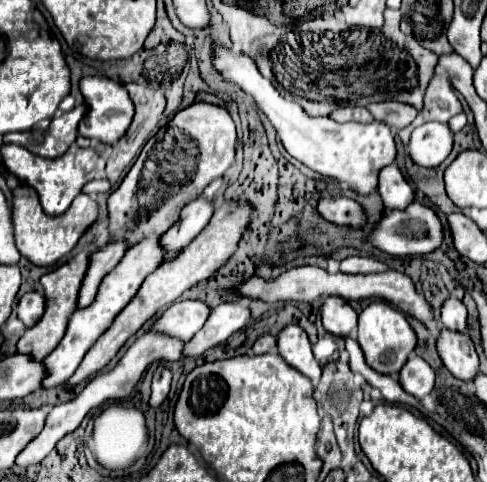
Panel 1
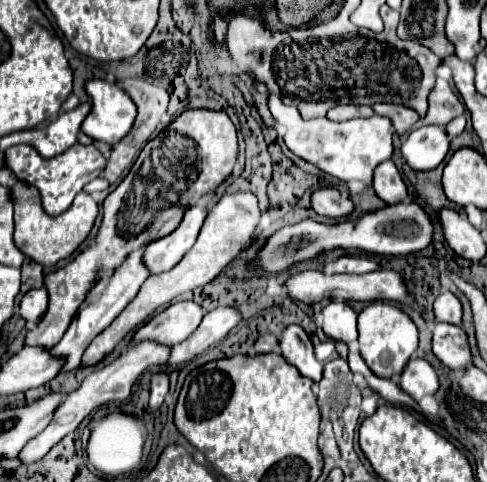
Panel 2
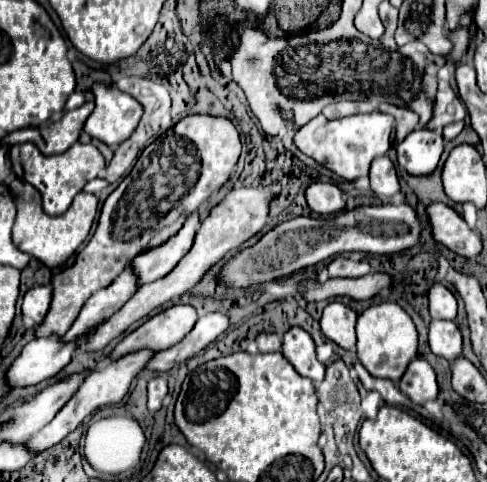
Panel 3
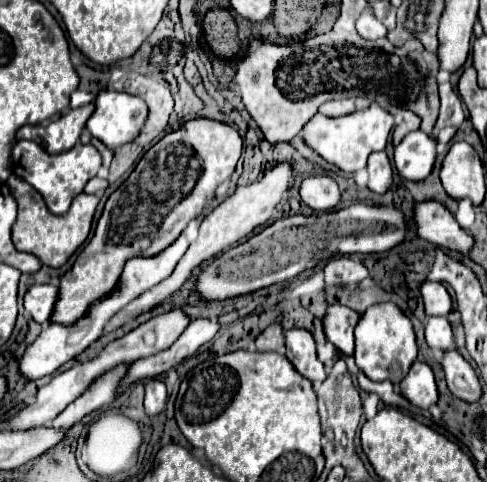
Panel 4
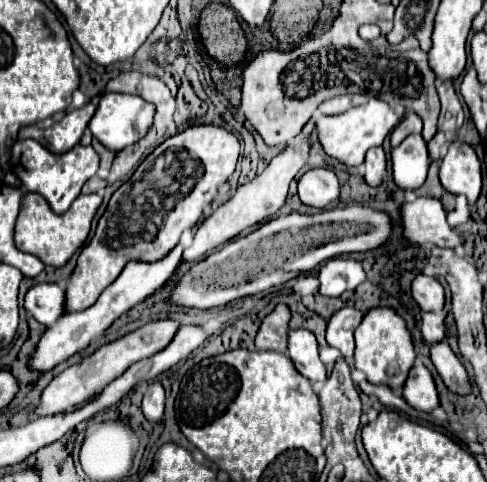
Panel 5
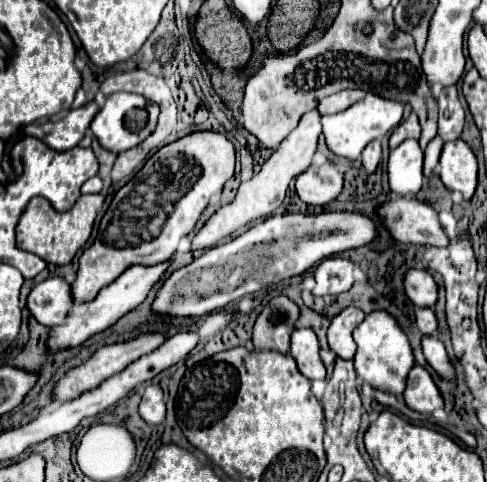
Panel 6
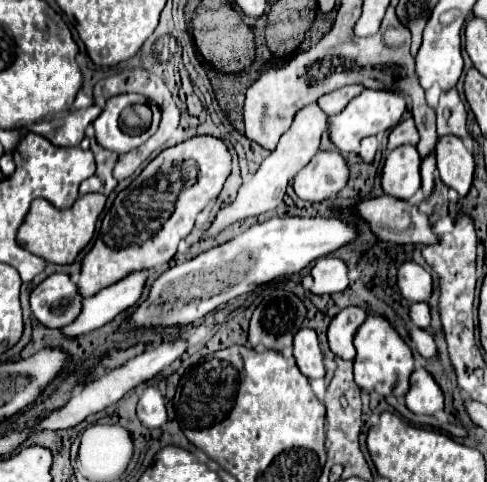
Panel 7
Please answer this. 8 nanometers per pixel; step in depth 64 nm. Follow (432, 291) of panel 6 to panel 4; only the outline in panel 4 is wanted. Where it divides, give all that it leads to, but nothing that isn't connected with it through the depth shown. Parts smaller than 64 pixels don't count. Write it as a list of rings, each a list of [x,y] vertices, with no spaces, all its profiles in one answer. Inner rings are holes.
[[[424,280],[420,284],[420,296],[424,300],[424,308],[426,308],[428,316],[446,316],[452,308],[450,294],[446,292],[446,288],[440,282]]]

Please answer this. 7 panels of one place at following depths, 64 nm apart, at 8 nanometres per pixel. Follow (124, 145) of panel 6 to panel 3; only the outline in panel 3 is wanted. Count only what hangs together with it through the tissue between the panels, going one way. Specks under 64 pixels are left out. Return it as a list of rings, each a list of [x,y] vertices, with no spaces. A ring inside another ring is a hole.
[[[94,84],[94,112],[84,124],[84,132],[102,140],[110,148],[120,146],[136,130],[144,108],[132,96],[120,92],[114,86]]]

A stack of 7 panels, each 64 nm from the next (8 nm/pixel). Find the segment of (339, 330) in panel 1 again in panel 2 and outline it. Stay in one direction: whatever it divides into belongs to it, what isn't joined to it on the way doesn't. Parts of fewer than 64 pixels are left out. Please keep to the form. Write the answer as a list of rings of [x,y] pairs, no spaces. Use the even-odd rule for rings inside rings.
[[[332,300],[322,310],[322,330],[338,342],[352,344],[356,340],[356,312],[348,304]]]

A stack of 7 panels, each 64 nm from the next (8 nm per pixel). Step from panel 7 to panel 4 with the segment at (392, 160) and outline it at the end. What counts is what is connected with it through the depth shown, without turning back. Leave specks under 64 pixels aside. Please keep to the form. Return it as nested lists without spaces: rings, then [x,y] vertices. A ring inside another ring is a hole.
[[[422,130],[410,132],[394,148],[394,164],[402,184],[422,182],[434,166],[436,160],[436,140],[426,136]]]

